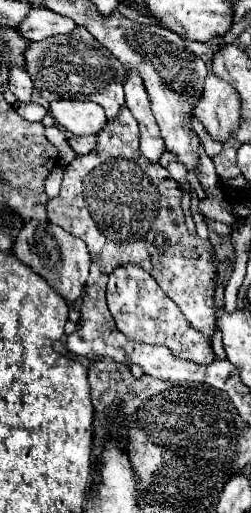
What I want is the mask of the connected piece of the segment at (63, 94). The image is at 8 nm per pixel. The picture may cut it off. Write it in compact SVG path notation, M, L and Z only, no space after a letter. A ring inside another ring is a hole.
M83 26L57 38L33 42L25 52L27 72L45 100L91 100L105 108L107 118L115 118L125 108L125 68L101 46Z

